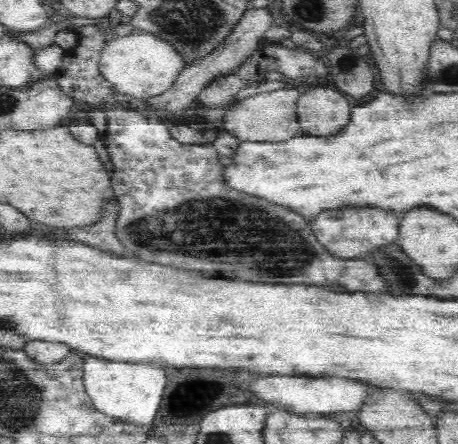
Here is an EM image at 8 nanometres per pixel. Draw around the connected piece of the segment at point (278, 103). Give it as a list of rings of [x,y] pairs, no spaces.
[[[290,83],[285,88],[259,93],[237,101],[228,108],[221,126],[236,136],[240,141],[256,140],[258,142],[280,142],[301,135],[297,119],[297,102],[300,90]]]

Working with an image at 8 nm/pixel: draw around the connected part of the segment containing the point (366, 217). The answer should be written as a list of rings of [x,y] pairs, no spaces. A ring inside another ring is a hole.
[[[346,206],[340,210],[320,210],[320,214],[316,214],[312,220],[312,232],[332,254],[348,258],[363,257],[362,254],[382,246],[384,242],[398,240],[398,220],[400,214],[394,210],[384,210],[378,206]]]

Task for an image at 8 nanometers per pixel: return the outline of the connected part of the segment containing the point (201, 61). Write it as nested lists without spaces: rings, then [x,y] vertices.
[[[250,7],[248,11],[245,11],[244,16],[236,22],[234,28],[212,48],[212,52],[208,52],[206,56],[192,59],[168,90],[147,98],[150,106],[158,108],[160,111],[167,109],[177,112],[182,112],[191,107],[194,100],[199,98],[201,90],[206,89],[209,84],[220,77],[227,77],[235,73],[241,67],[241,64],[244,64],[244,61],[247,61],[250,55],[256,52],[258,41],[264,36],[269,25],[273,24],[273,18],[268,8],[256,9]]]

